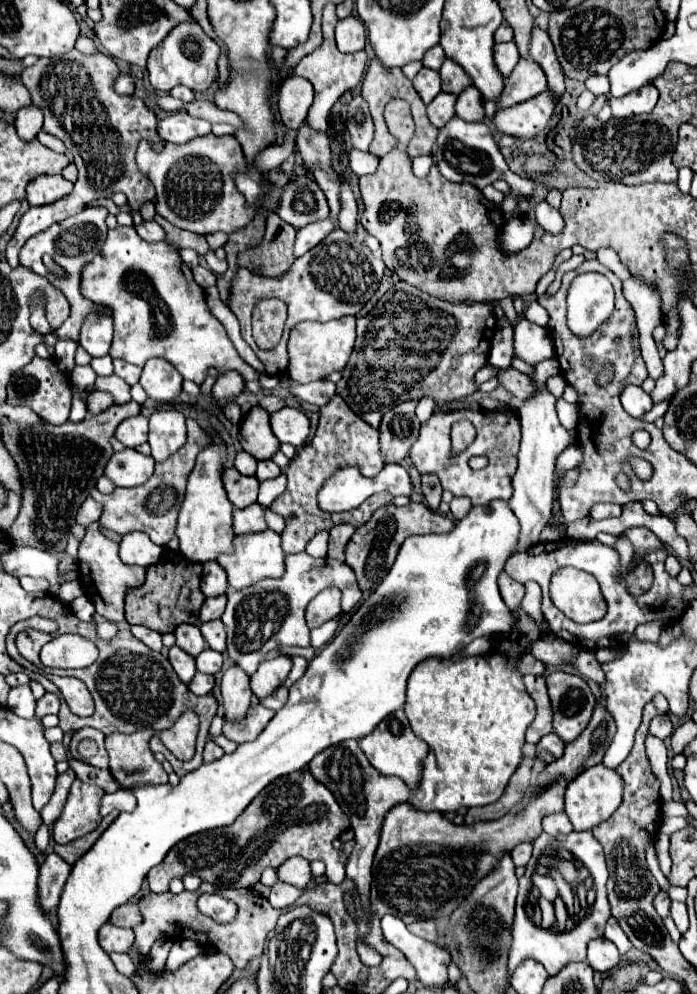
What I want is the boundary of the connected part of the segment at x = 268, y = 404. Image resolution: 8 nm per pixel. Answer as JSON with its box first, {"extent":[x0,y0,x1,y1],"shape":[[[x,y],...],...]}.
{"extent":[259,395,285,413],"shape":[[[267,395],[267,397],[263,397],[263,399],[259,401],[259,405],[265,407],[269,413],[275,413],[275,411],[279,411],[281,407],[285,407],[285,399],[279,397],[279,395]]]}

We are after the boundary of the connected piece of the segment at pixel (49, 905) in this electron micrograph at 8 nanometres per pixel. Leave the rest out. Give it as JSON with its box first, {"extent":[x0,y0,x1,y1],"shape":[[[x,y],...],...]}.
{"extent":[39,853,71,911],"shape":[[[57,853],[45,857],[39,877],[39,901],[45,911],[51,911],[59,903],[61,891],[69,879],[69,871],[71,867]]]}

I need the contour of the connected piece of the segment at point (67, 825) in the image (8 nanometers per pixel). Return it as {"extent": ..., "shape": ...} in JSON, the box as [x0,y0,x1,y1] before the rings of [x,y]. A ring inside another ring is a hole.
{"extent":[53,779,105,843],"shape":[[[75,779],[63,811],[53,825],[53,839],[55,843],[69,843],[87,835],[89,831],[97,829],[101,823],[101,799],[105,791],[97,785],[87,785]]]}

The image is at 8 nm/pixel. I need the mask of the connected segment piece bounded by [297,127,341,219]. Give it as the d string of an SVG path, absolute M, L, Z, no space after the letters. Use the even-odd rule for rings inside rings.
M301 127L297 135L297 149L305 161L305 165L311 169L311 175L327 195L329 207L331 207L331 219L339 219L341 211L341 181L337 171L331 165L331 149L329 139L325 133L313 131L309 127Z

